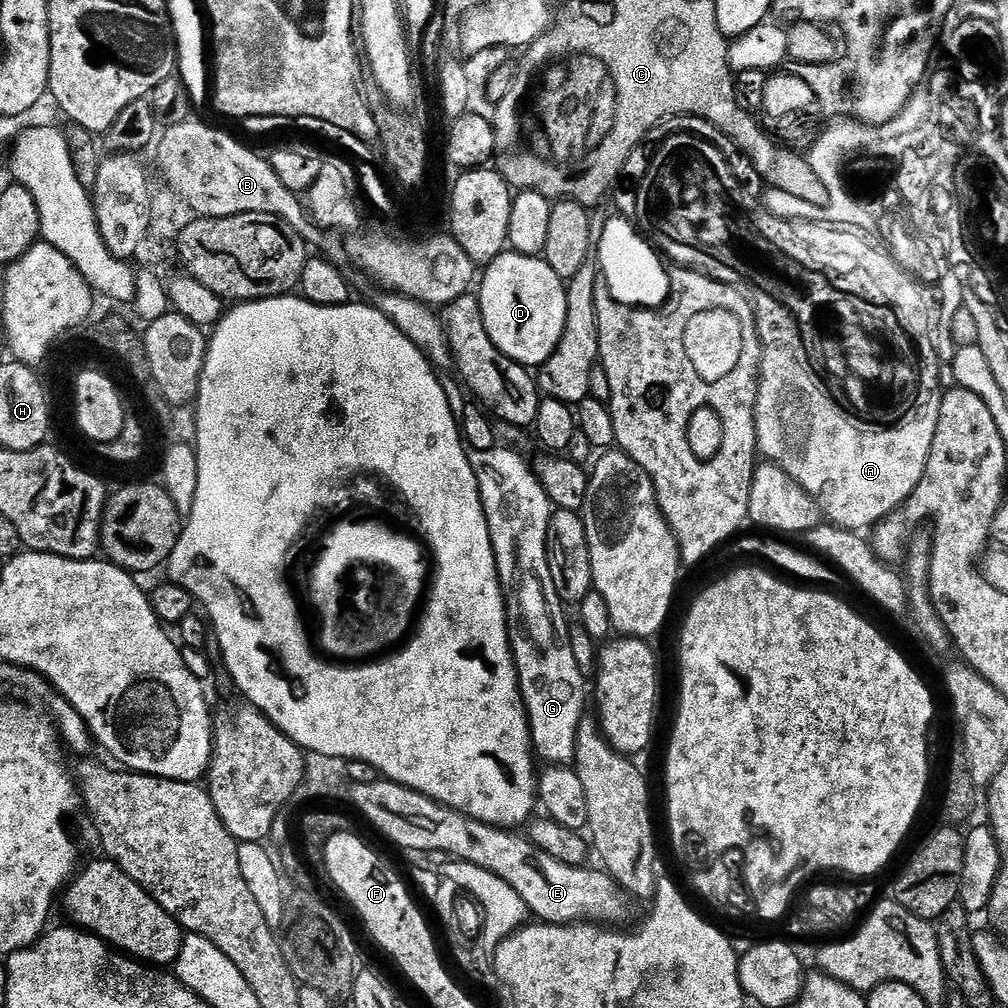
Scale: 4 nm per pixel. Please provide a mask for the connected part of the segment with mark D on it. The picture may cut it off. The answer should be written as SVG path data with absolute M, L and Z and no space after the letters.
M505 250L497 260L483 269L482 279L479 281L478 299L482 318L486 322L486 334L514 362L524 365L529 370L539 369L541 364L554 354L558 342L562 338L562 330L566 326L566 294L565 281L560 279L554 270L540 256L527 256L521 252Z

